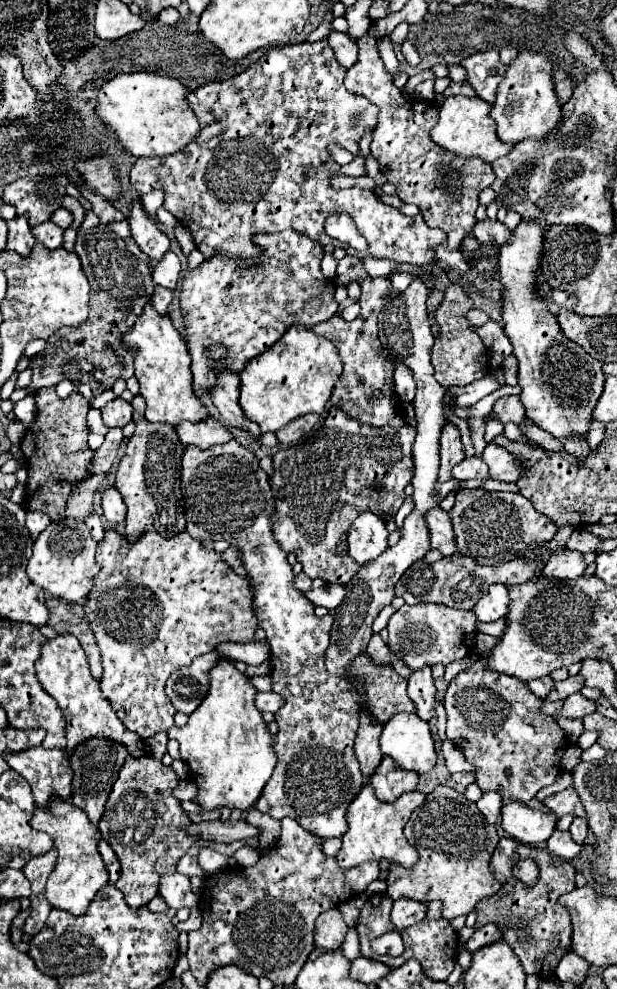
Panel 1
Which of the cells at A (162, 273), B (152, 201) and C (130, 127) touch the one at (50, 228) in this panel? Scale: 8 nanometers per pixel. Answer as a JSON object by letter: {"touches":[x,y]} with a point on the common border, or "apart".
{"A":"apart","B":"apart","C":"apart"}

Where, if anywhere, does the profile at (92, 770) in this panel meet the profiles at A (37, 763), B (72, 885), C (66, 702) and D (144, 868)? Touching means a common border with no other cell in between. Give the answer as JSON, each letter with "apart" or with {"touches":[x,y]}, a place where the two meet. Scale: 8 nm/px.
{"A":{"touches":[72,777]},"B":{"touches":[84,812]},"C":{"touches":[103,739]},"D":{"touches":[110,791]}}

